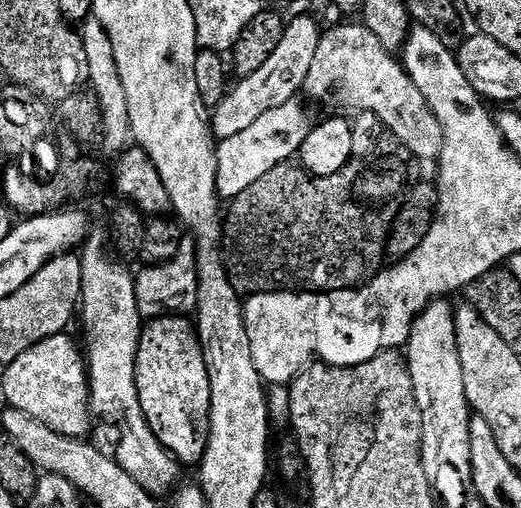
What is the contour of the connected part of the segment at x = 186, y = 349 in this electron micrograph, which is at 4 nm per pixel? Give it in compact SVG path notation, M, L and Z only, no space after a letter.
M185 316L152 319L142 329L141 343L137 349L137 387L143 416L155 432L159 444L167 448L182 467L196 467L203 460L209 443L209 417L211 416L211 380L203 356L201 339L194 323Z

